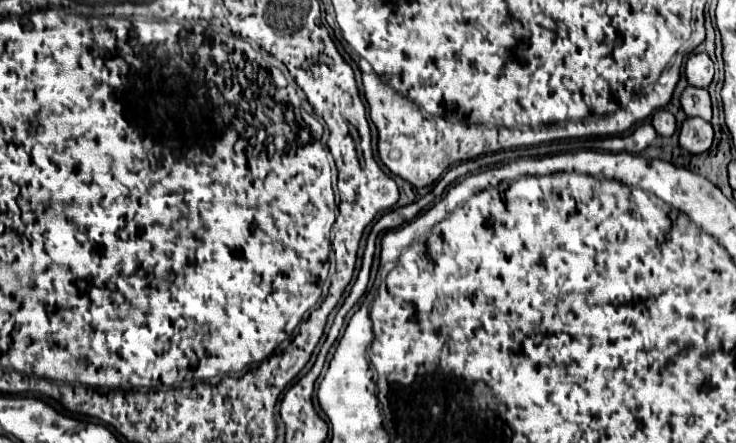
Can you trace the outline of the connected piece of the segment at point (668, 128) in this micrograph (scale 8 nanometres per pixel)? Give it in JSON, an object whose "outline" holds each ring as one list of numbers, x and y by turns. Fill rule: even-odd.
{"outline":[[655,111,653,113,653,127,659,135,673,135,675,133,675,117,669,111]]}

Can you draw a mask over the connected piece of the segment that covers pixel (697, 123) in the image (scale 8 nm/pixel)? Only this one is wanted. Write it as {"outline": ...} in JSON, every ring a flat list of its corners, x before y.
{"outline":[[685,119,679,131,679,145,689,153,705,153,713,143,713,127,703,119]]}

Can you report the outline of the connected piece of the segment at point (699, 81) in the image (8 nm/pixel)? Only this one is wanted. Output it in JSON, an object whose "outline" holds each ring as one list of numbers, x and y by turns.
{"outline":[[693,53,685,63,687,83,693,87,709,87,713,81,713,61,707,53]]}

